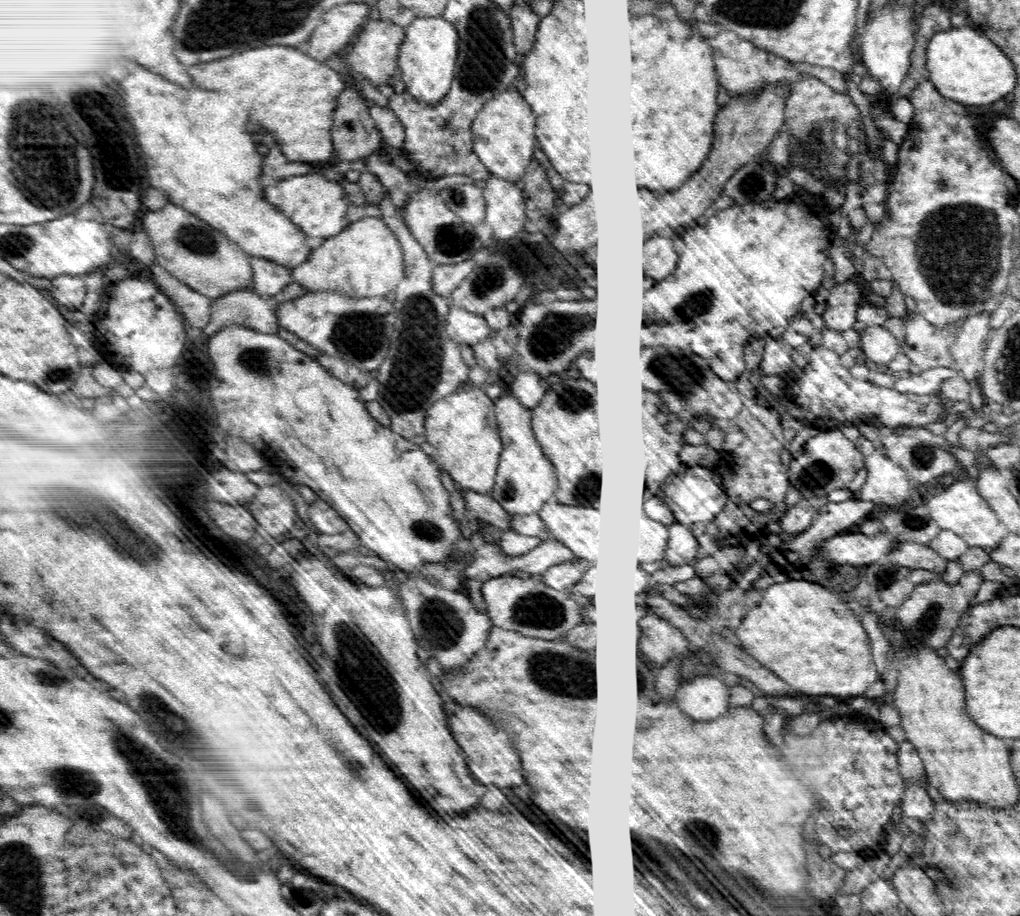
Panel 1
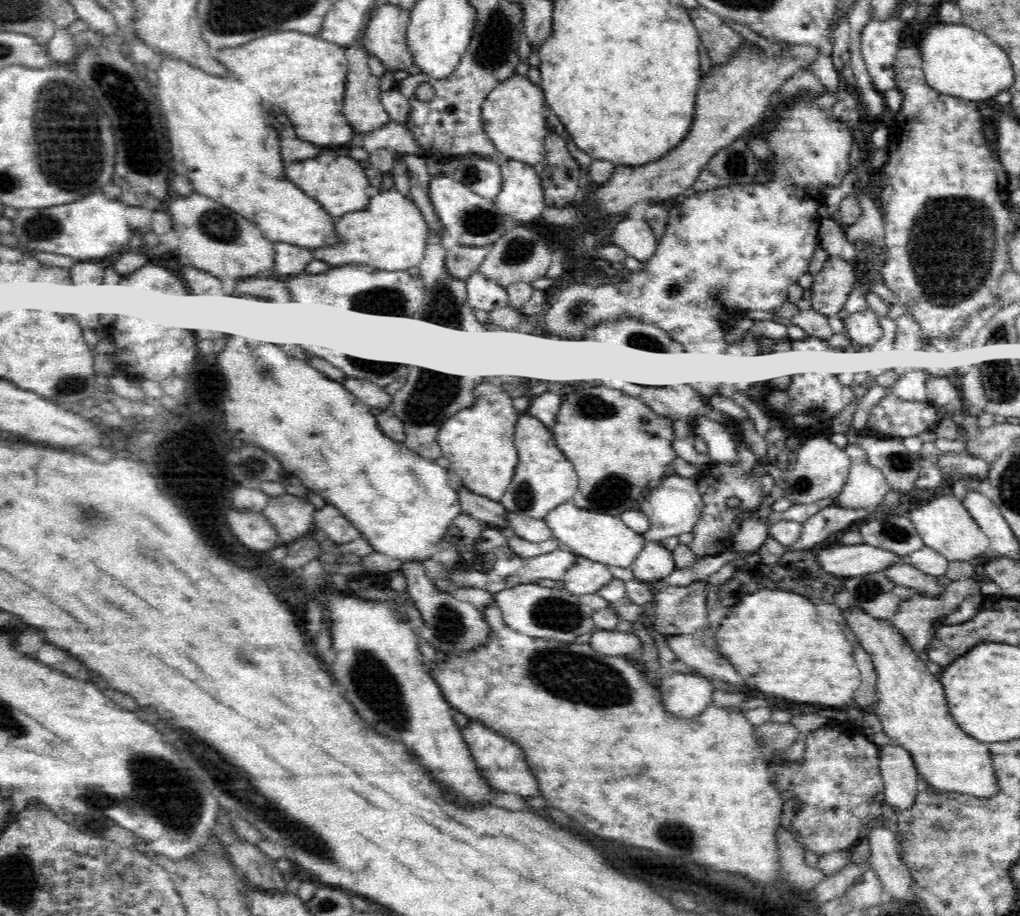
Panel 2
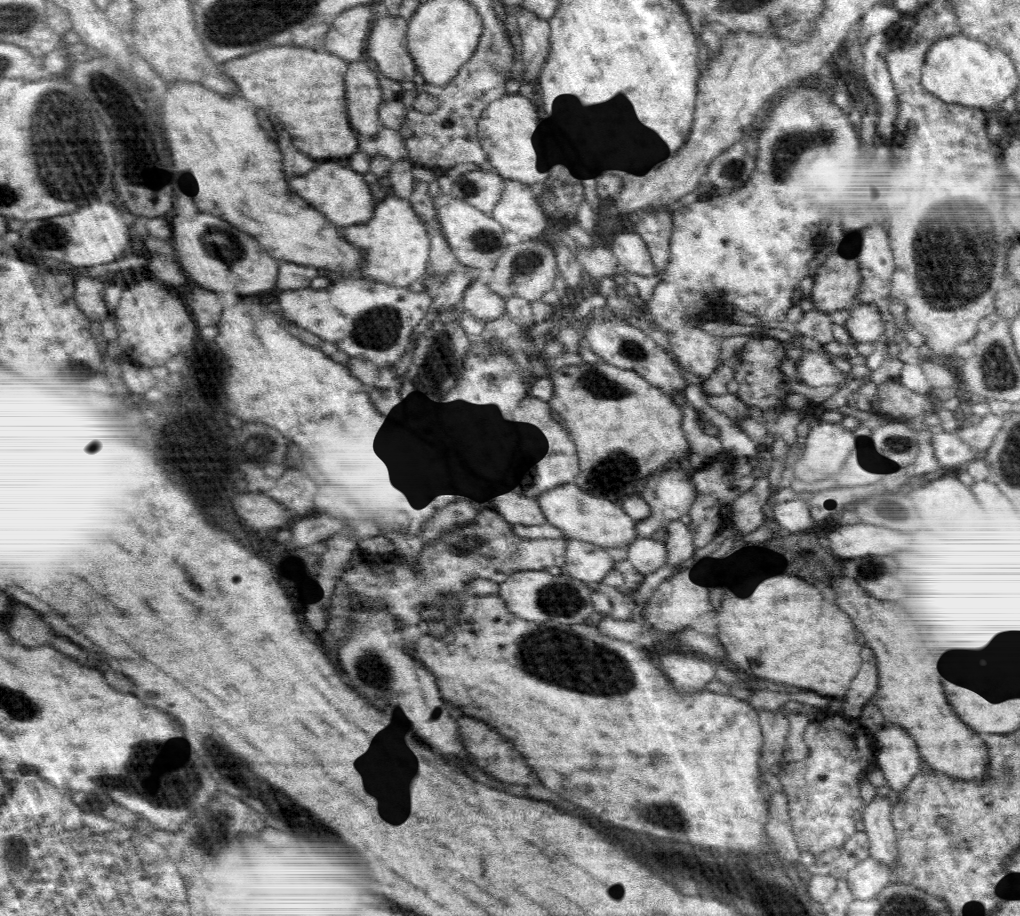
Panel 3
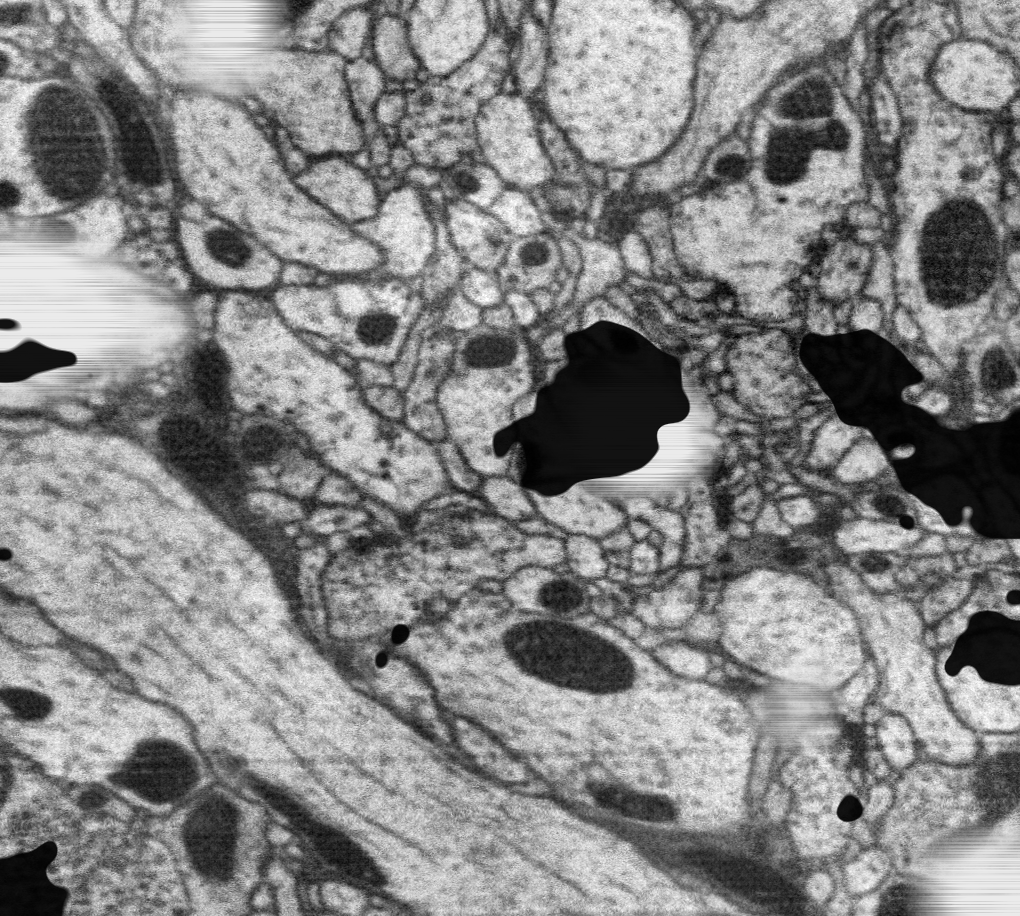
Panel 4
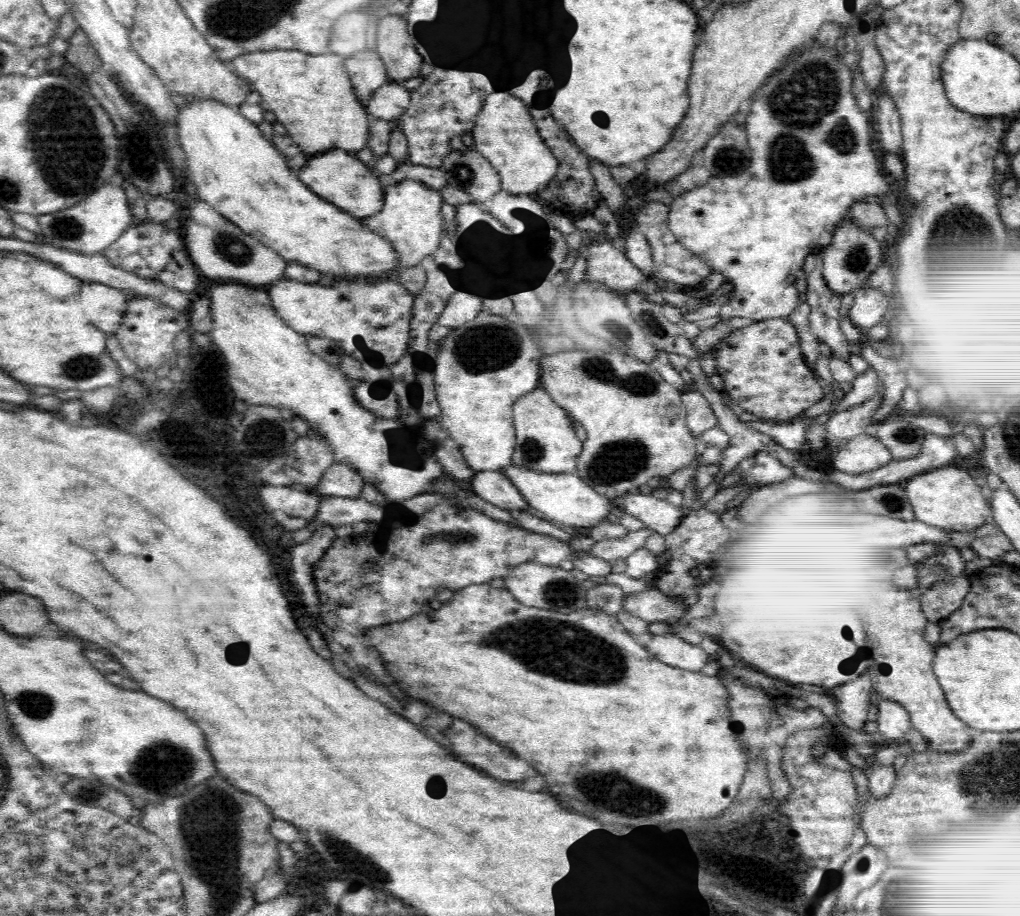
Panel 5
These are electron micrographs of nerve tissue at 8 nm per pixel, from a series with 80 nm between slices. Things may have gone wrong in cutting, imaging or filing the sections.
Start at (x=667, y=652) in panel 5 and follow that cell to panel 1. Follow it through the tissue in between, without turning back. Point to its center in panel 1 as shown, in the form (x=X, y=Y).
(x=707, y=699)

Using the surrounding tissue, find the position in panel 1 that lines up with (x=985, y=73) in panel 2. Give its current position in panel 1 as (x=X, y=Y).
(x=992, y=79)

